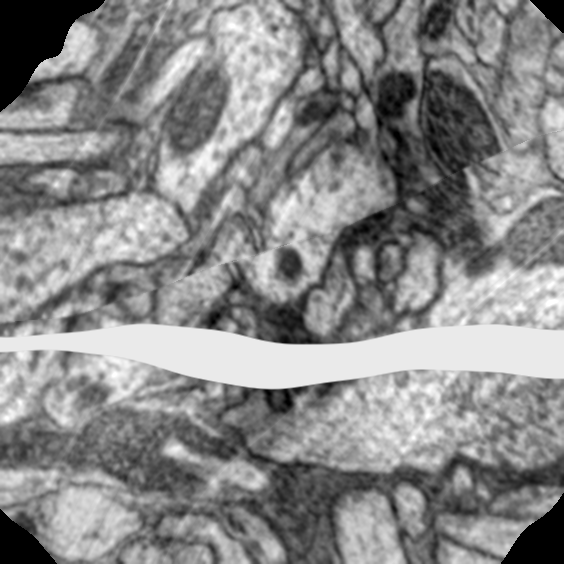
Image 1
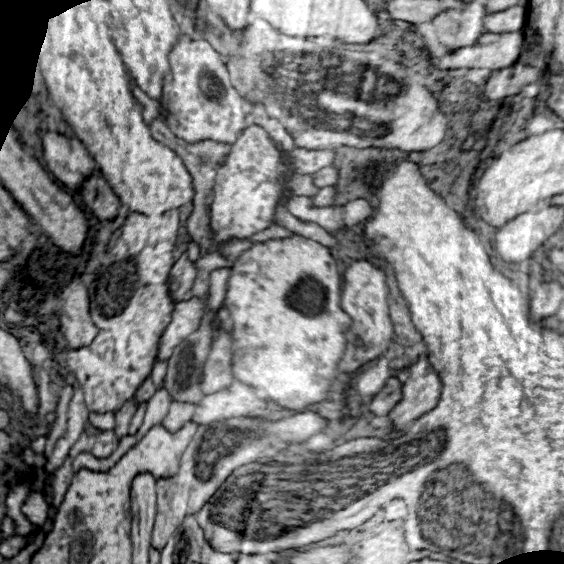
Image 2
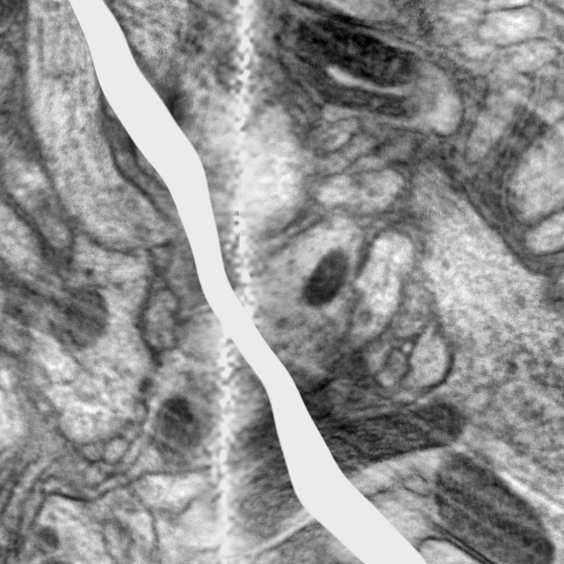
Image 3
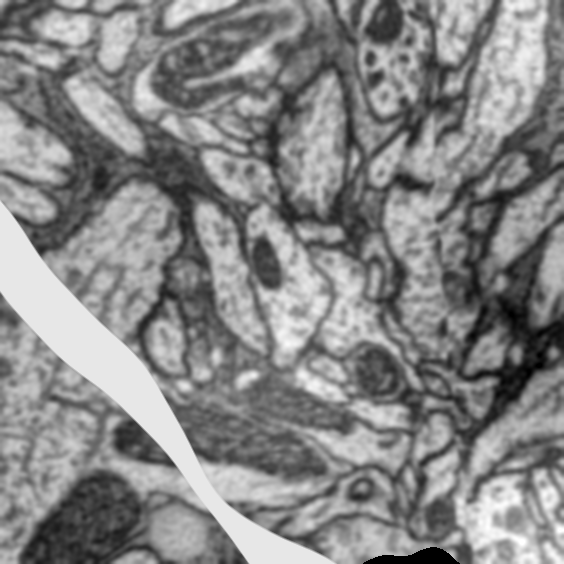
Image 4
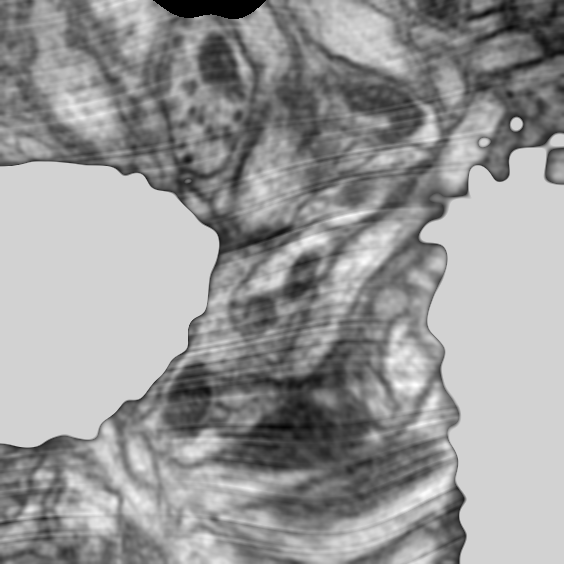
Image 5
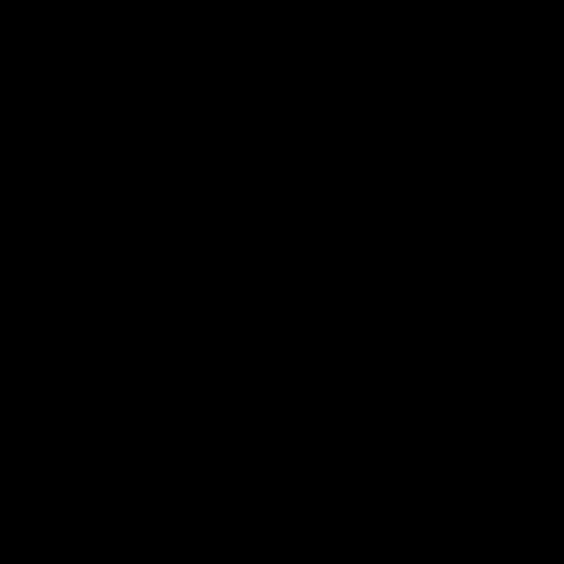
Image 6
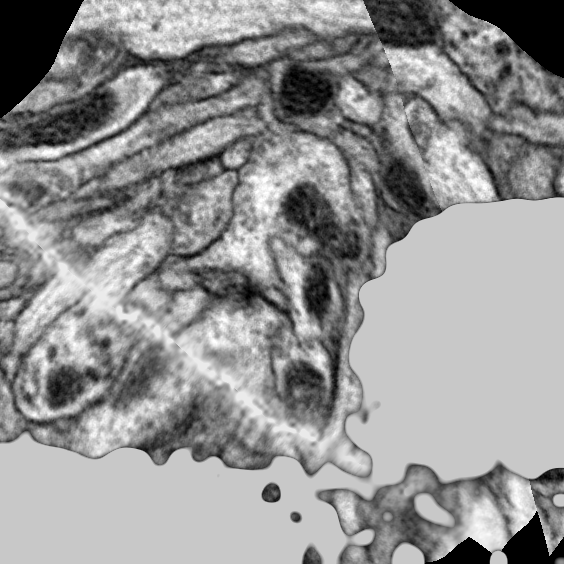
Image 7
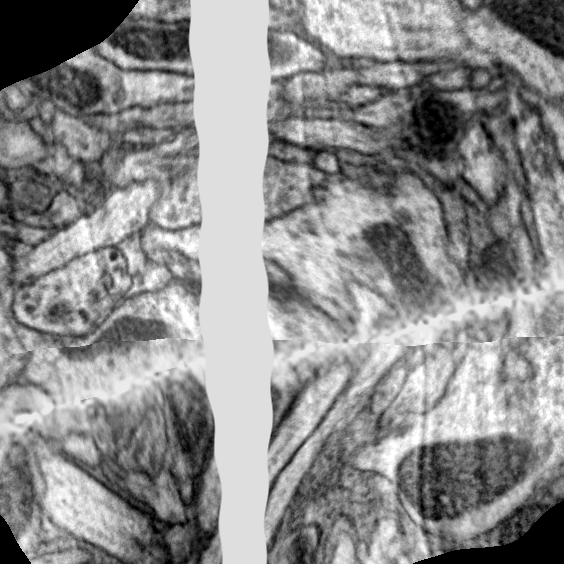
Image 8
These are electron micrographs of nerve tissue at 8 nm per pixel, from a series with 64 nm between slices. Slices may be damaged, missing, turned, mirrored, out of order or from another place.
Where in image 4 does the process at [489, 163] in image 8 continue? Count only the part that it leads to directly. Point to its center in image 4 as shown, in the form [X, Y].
[379, 417]

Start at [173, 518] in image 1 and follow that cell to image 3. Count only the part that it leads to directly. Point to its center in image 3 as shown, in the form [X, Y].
[507, 27]

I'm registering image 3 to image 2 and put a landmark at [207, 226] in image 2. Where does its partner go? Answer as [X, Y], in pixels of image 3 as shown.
[190, 277]

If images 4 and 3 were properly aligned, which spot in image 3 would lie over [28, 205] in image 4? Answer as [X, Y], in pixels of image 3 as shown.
[562, 232]

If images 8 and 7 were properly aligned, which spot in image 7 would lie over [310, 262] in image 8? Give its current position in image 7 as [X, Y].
[255, 258]

